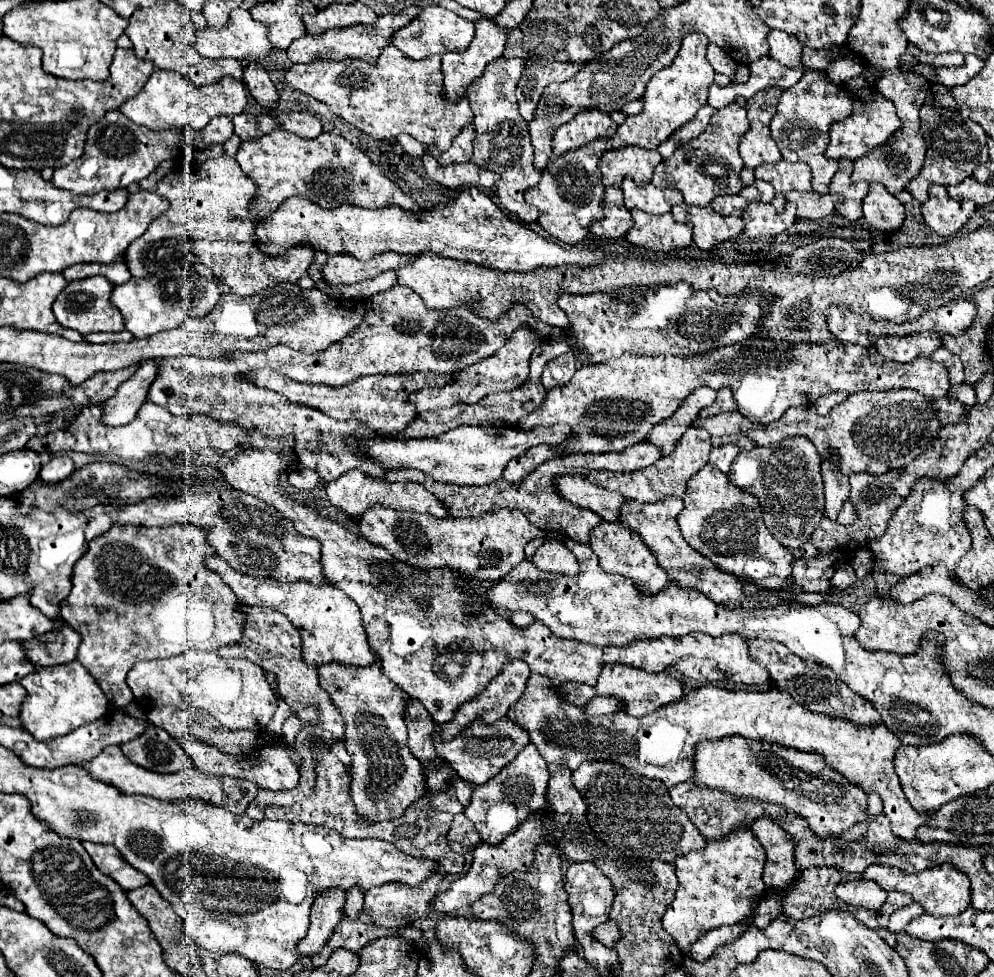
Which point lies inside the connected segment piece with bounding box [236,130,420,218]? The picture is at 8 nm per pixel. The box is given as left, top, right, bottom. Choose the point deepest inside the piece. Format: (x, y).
(329, 169)

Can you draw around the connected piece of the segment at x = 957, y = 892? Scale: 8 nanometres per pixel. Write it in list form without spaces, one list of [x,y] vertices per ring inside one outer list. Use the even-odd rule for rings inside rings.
[[[872,864],[864,870],[864,878],[878,882],[884,890],[900,890],[900,892],[912,894],[914,900],[924,908],[924,912],[932,916],[958,916],[972,904],[970,880],[964,872],[960,872],[952,864],[938,864],[918,874],[904,874],[892,866]]]

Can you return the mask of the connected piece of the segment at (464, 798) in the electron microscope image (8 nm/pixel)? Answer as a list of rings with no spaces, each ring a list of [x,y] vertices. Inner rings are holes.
[[[456,778],[456,780],[452,782],[452,788],[456,790],[456,796],[458,796],[458,800],[460,800],[464,806],[468,806],[468,802],[470,802],[470,796],[472,796],[472,790],[474,790],[472,782],[468,782],[468,780],[462,780],[462,778]]]

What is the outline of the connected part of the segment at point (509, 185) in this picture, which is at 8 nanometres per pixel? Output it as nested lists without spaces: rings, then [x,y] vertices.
[[[504,58],[492,60],[470,86],[468,86],[468,100],[470,108],[474,112],[474,128],[476,128],[476,140],[474,140],[474,152],[470,162],[474,162],[480,168],[492,170],[500,174],[500,180],[496,182],[496,194],[500,198],[500,204],[512,212],[522,222],[536,222],[538,212],[534,206],[528,206],[524,202],[524,190],[532,188],[540,180],[540,172],[532,166],[532,144],[530,134],[526,128],[526,120],[518,114],[518,102],[514,96],[516,90],[516,78],[512,74],[522,74],[524,60],[520,58]]]

